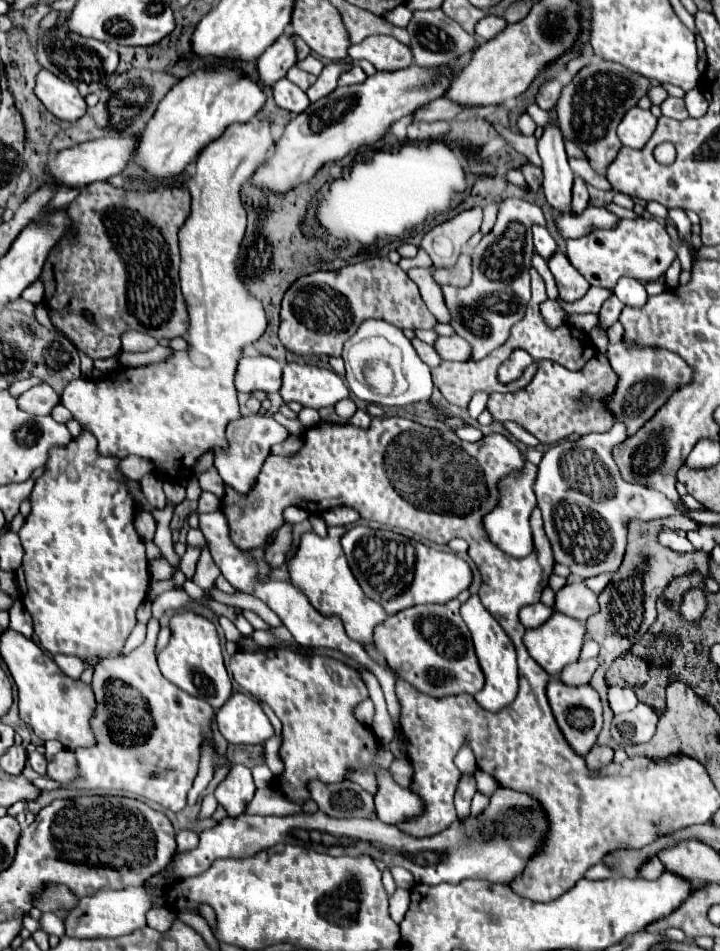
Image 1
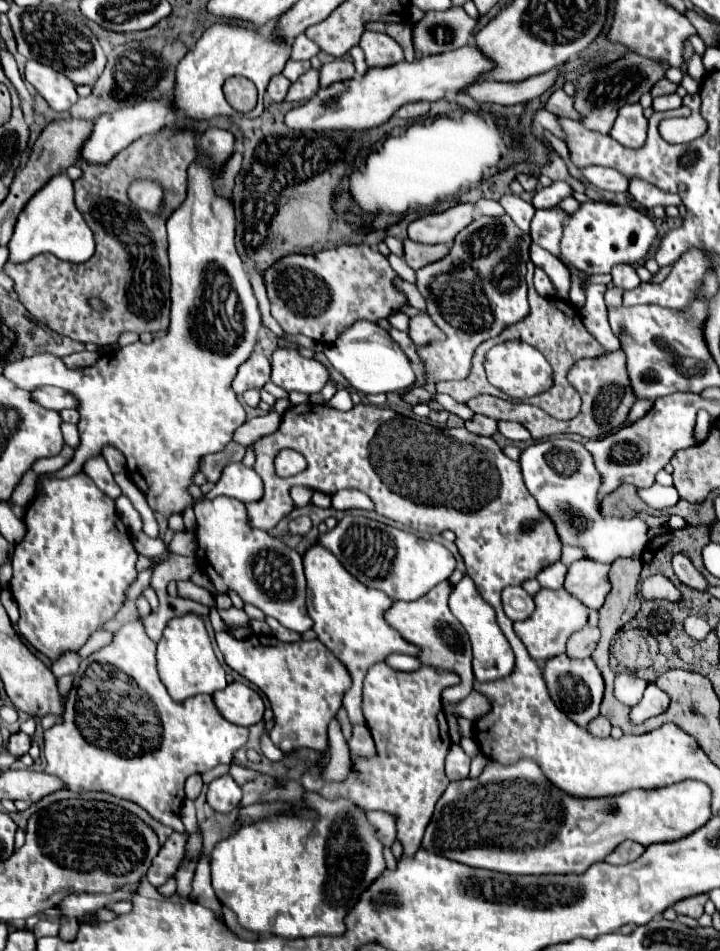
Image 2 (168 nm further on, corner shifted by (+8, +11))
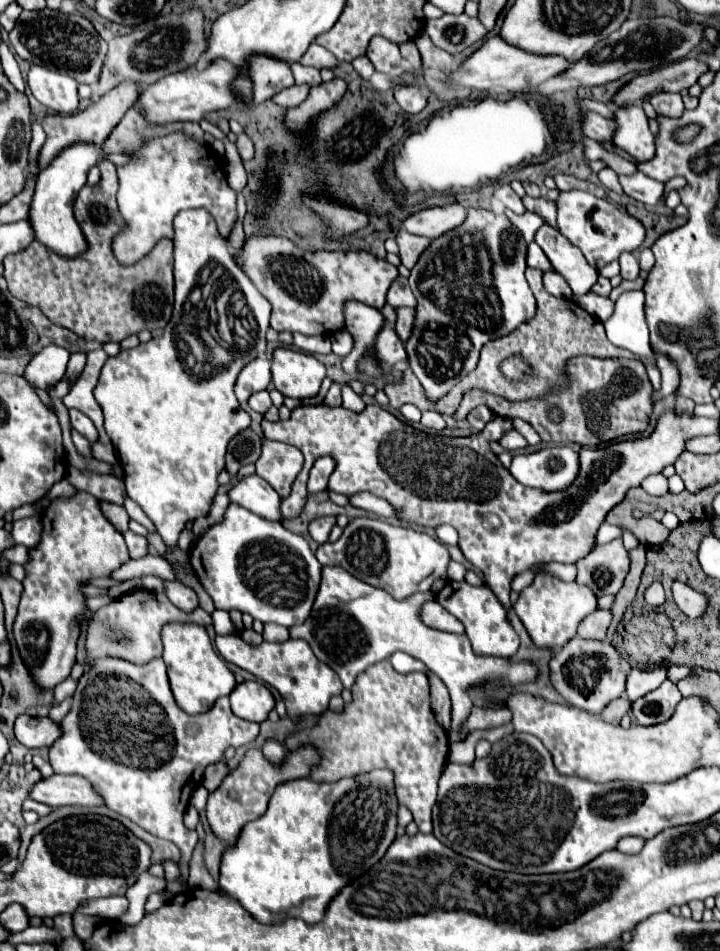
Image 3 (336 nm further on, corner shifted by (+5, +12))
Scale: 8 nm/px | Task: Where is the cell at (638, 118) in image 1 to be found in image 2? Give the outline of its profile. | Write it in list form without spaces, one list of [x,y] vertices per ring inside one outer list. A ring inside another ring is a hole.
[[[640,103],[624,105],[618,111],[618,117],[610,131],[610,137],[628,149],[638,149],[646,141],[646,127],[648,127],[648,121],[642,115]]]

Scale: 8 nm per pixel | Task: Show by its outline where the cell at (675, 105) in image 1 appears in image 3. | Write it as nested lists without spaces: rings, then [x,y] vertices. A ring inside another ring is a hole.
[[[657,92],[651,98],[651,104],[657,114],[661,116],[673,116],[679,118],[683,114],[683,98],[681,94],[669,94],[669,92]]]

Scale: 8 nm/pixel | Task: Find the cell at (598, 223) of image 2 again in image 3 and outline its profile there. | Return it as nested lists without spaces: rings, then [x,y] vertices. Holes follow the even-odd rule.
[[[581,190],[561,192],[561,196],[557,198],[557,208],[559,208],[557,226],[561,234],[569,238],[569,242],[583,252],[585,260],[595,270],[601,270],[609,262],[617,260],[623,252],[637,250],[645,240],[645,226],[637,218],[629,216],[609,200],[597,198],[589,192],[581,192]]]

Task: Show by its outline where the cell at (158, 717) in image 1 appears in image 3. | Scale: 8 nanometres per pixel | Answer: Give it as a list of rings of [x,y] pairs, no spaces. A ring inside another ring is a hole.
[[[107,656],[97,658],[93,666],[79,678],[71,710],[59,726],[61,736],[49,748],[49,762],[53,770],[57,774],[85,776],[91,782],[93,790],[103,798],[105,806],[131,818],[147,832],[175,842],[175,846],[181,850],[181,876],[177,878],[177,882],[167,882],[167,892],[171,896],[185,892],[189,878],[189,860],[197,844],[197,832],[189,830],[183,824],[183,814],[187,810],[191,794],[195,792],[195,788],[201,786],[205,768],[223,760],[227,748],[239,748],[251,744],[257,738],[259,724],[237,718],[229,708],[227,696],[217,698],[211,710],[189,716],[175,704],[163,658],[153,658],[145,666],[139,666],[117,656]]]

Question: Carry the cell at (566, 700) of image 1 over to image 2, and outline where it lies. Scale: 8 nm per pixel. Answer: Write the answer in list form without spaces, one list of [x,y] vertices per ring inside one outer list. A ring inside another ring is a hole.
[[[560,653],[546,661],[544,667],[544,681],[554,703],[578,725],[586,727],[594,717],[598,717],[598,709],[604,697],[604,677],[592,657],[586,659],[572,659],[566,653]]]

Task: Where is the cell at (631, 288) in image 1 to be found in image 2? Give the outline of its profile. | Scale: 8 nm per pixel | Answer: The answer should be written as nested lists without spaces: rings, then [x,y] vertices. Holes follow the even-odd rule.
[[[616,265],[612,269],[612,281],[622,289],[634,289],[640,285],[640,277],[636,275],[632,265]]]

